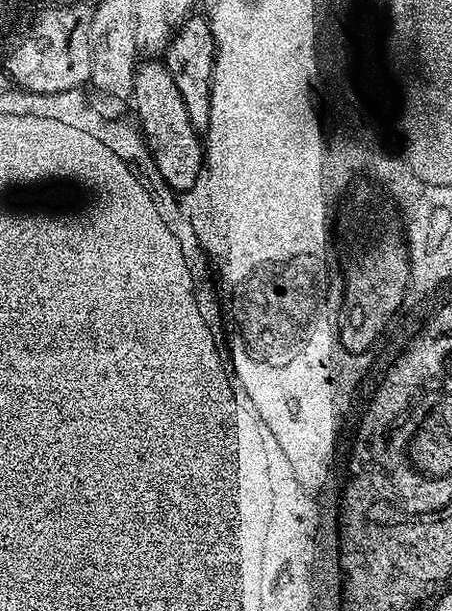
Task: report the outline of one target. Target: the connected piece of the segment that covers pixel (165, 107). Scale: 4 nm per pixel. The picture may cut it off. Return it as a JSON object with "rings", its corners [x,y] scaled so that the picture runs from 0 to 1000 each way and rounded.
{"rings":[[[358,103],[347,106],[308,105],[292,131],[292,164],[301,172],[305,205],[327,236],[330,252],[343,260],[352,283],[378,308],[405,316],[429,303],[451,257],[434,257],[434,241],[447,236],[440,213],[420,201],[403,155],[385,136],[383,124]]]}

